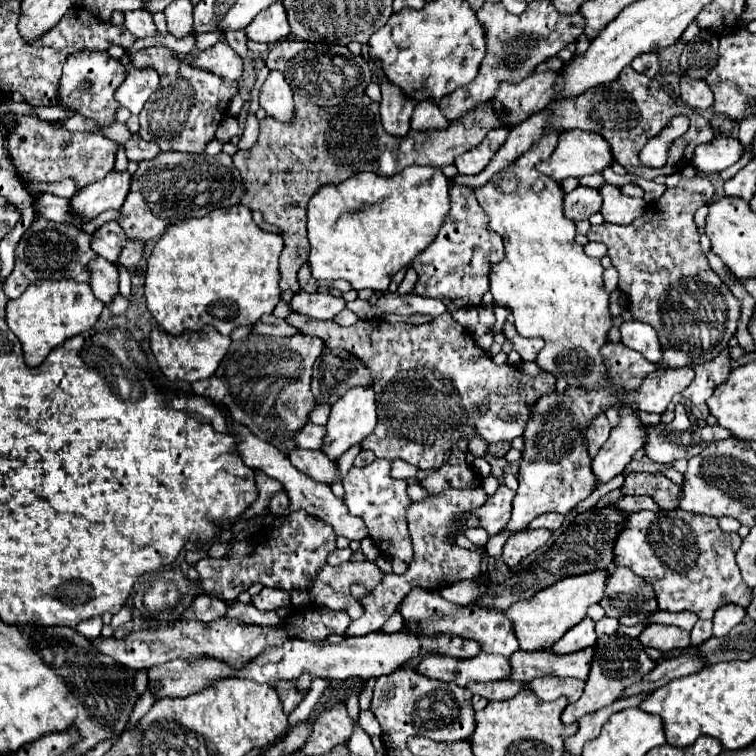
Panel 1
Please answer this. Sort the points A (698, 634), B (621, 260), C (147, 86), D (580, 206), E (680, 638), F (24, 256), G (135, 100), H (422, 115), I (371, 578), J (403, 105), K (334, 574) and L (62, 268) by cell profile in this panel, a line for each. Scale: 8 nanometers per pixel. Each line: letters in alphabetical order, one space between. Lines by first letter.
A
B
C G
D
E
F L
H
I K
J

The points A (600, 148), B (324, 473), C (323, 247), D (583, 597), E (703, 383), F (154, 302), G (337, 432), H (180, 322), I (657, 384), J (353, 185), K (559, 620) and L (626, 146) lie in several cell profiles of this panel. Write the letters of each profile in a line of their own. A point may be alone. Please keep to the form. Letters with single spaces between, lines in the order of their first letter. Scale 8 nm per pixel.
A
B
C J
D K
E
F H
G
I
L

